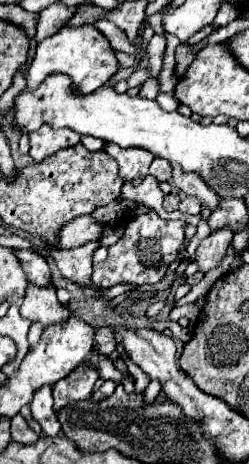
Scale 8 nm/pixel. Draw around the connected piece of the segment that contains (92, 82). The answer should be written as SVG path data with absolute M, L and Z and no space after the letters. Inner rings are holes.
M64 27L56 35L44 39L36 47L36 57L30 63L30 69L26 73L26 91L32 91L40 87L46 77L54 73L68 75L72 79L74 93L78 95L90 95L92 91L100 89L108 83L108 79L118 71L118 61L114 57L114 51L110 49L106 37L96 27Z

